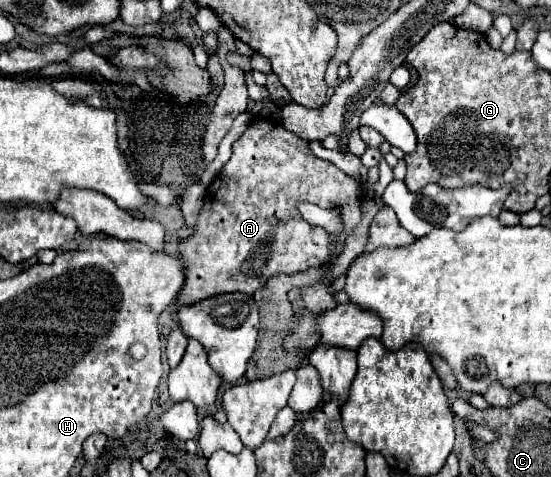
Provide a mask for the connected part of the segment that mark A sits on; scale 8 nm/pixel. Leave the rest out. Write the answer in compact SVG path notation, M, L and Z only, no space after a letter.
M253 121L247 131L233 143L233 155L221 173L211 183L205 205L197 217L195 233L183 241L179 241L177 251L185 257L183 261L189 265L187 281L181 289L175 307L173 319L177 321L177 311L183 305L199 303L201 299L221 295L221 293L249 293L253 295L257 287L265 285L269 277L281 273L299 273L307 269L319 269L323 261L329 257L329 235L319 229L311 227L295 207L297 201L311 201L319 207L341 207L347 233L359 223L361 219L361 203L363 203L363 189L361 185L339 171L331 161L319 159L309 149L309 143L297 137L295 133L281 127L281 123L271 121Z

